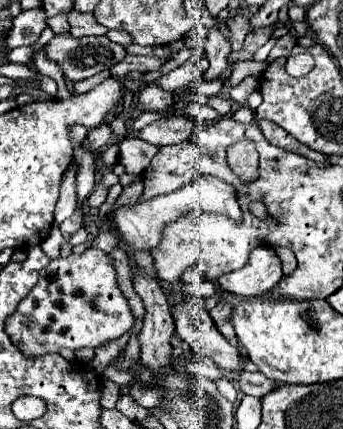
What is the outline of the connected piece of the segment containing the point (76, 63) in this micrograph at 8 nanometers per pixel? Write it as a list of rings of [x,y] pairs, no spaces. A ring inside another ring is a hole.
[[[70,33],[54,35],[50,43],[44,45],[44,53],[50,61],[60,65],[68,81],[82,81],[92,77],[126,57],[122,45],[112,43],[104,37],[72,37]]]

